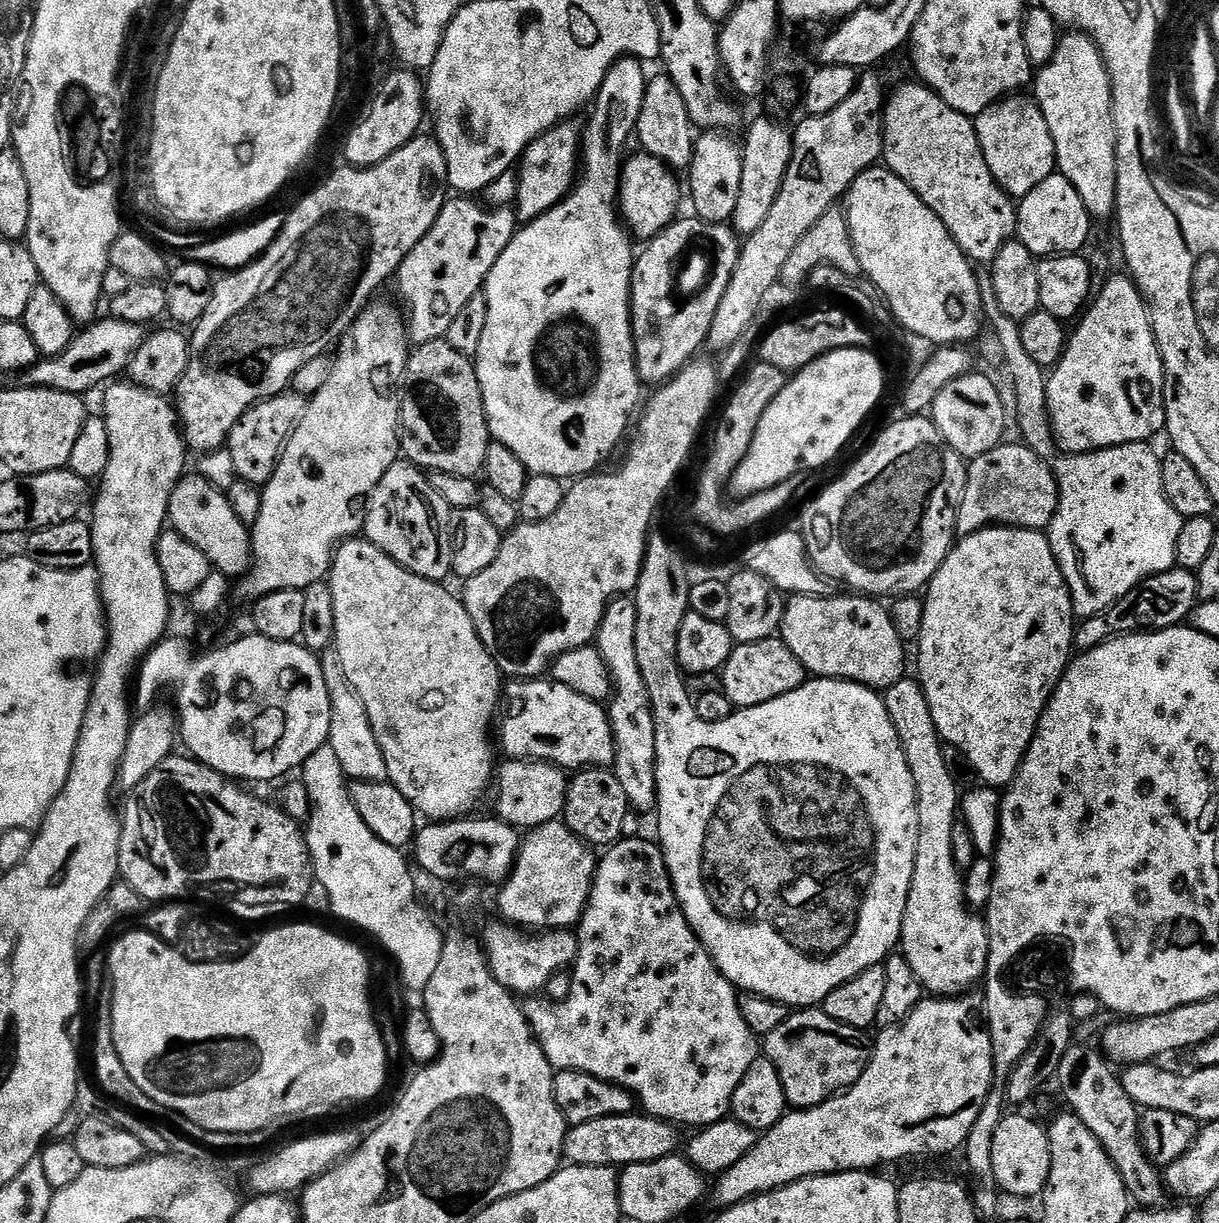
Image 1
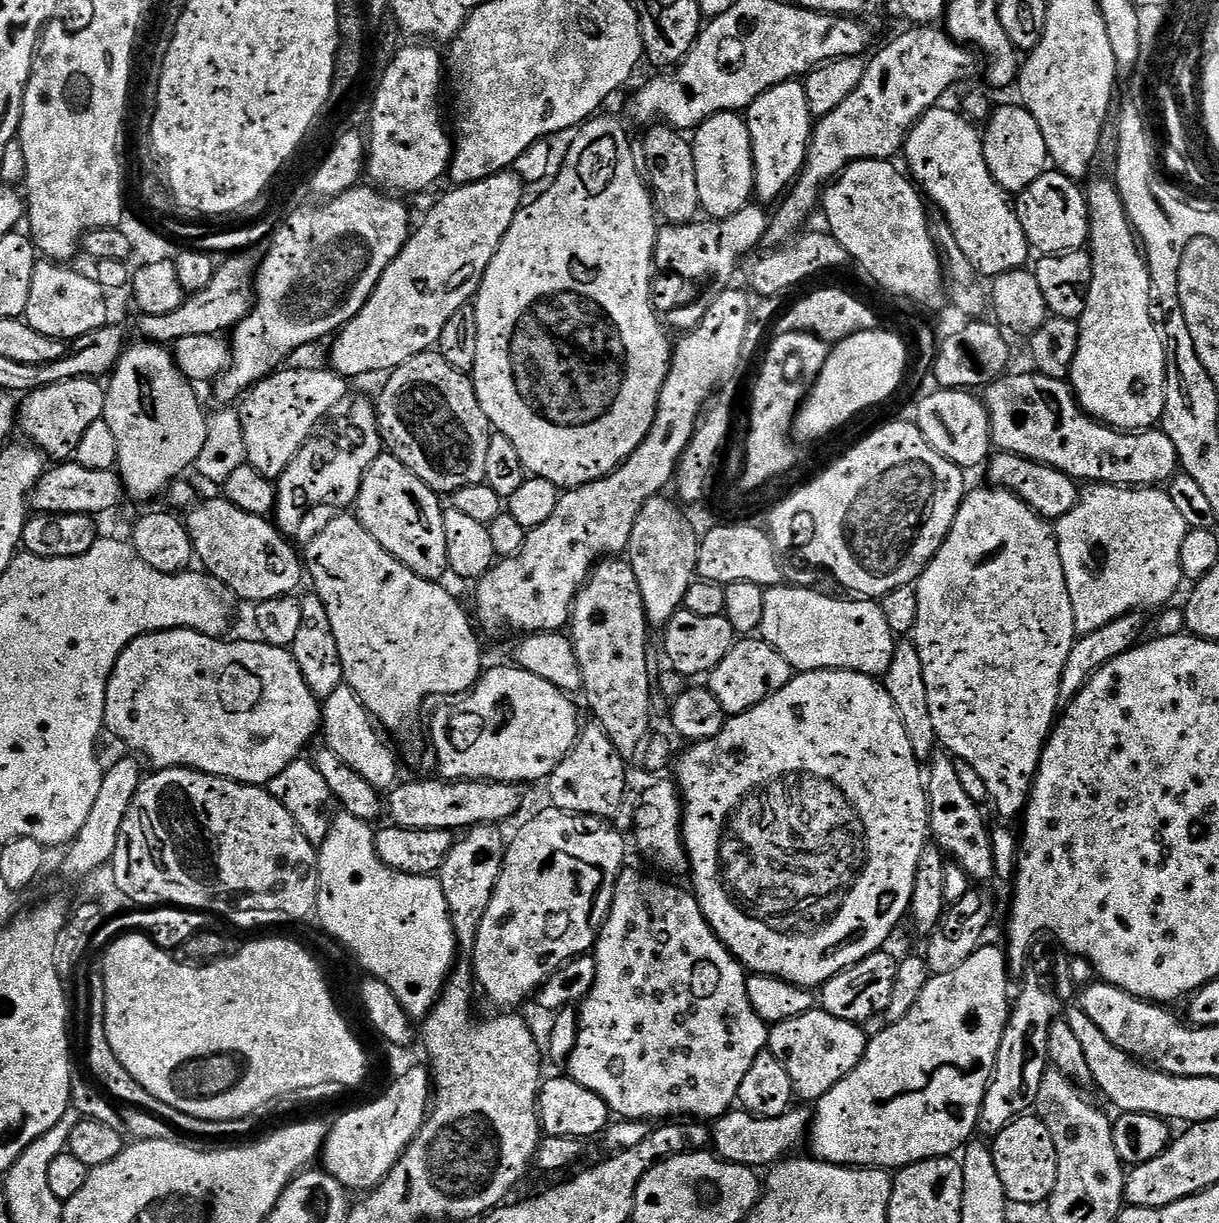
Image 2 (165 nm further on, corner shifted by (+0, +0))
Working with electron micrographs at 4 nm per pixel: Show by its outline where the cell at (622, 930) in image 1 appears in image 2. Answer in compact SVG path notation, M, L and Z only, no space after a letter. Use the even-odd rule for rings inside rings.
M626 866L621 870L612 891L612 905L608 916L604 919L604 924L596 937L594 986L578 1005L580 1022L578 1042L574 1042L574 1050L568 1055L567 1075L582 1086L586 1086L588 1090L594 1090L607 1102L609 1109L615 1115L617 1112L616 1116L624 1120L652 1122L655 1116L668 1116L664 1118L701 1116L709 1122L715 1121L737 1103L742 1078L746 1078L750 1066L754 1066L754 1058L758 1058L758 1054L765 1051L768 1046L770 1028L762 1018L758 1018L754 1006L750 1006L750 994L746 994L748 976L744 965L717 938L712 927L708 925L708 919L702 914L695 895L687 887L685 888L679 888L676 884L667 884L666 881L659 880L658 877L651 876L640 868Z

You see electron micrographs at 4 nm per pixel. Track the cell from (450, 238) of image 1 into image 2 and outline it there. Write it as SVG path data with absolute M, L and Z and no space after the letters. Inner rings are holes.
M512 170L495 172L453 189L431 208L424 222L417 225L394 262L383 272L366 306L333 339L329 365L345 379L372 372L391 372L402 362L431 351L439 343L442 329L450 322L451 315L475 297L486 266L497 252L510 223L523 207L522 196L526 191L523 180Z

